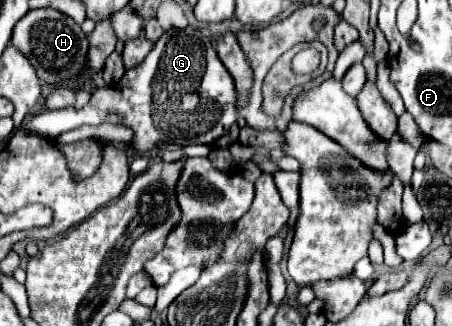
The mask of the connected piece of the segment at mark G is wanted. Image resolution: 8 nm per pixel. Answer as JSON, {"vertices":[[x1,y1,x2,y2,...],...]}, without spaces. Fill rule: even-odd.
{"vertices":[[170,29,156,41,148,57,134,69,126,71,124,77,112,87,102,87,92,93,92,99,80,111,44,111,42,115,28,117,24,127,40,131,48,137,58,137,60,133,74,129,78,125,100,125,106,113,120,113,124,125,134,129,134,149,144,155,154,149,158,139,182,137,196,139,196,143,212,145,218,137,226,135,230,125,236,121,236,89,234,79,220,63,212,39,200,29]]}

